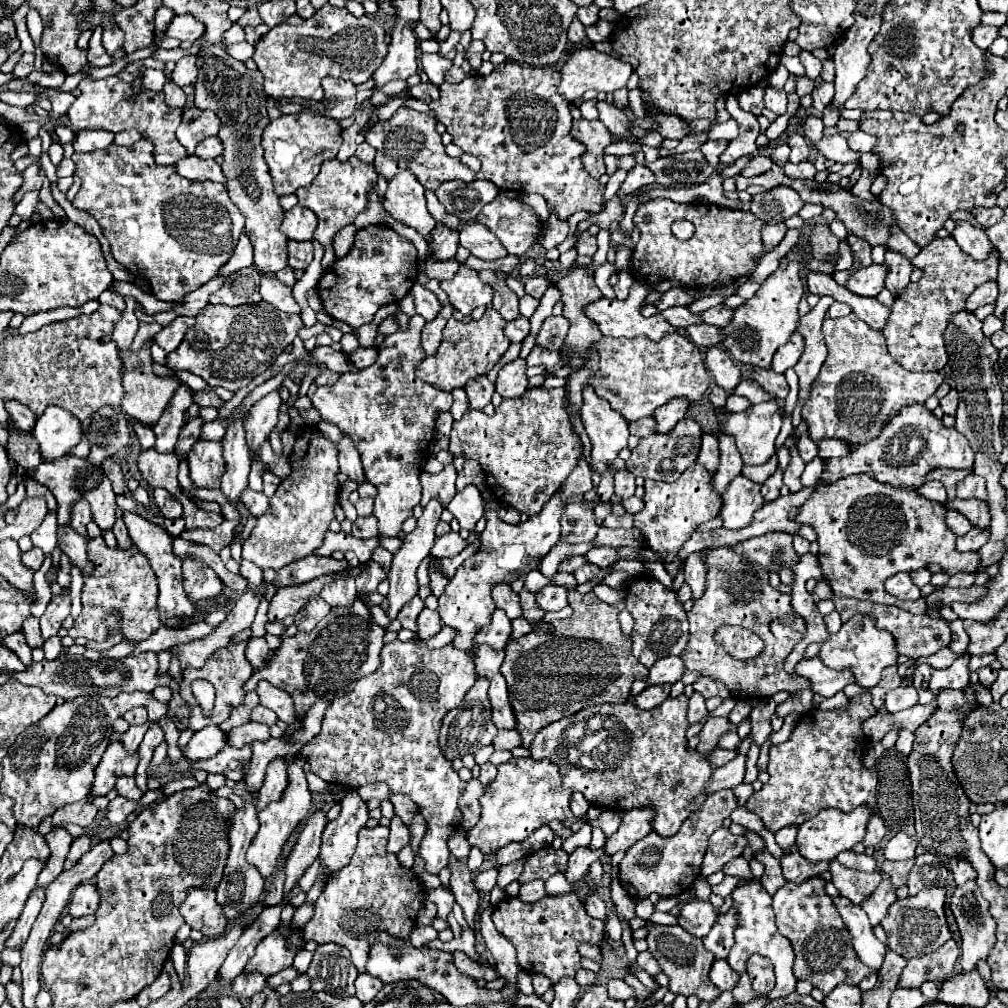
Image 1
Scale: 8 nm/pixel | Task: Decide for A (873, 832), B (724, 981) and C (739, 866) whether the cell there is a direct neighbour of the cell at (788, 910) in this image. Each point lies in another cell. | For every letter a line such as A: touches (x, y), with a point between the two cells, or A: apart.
A: apart
B: apart
C: apart

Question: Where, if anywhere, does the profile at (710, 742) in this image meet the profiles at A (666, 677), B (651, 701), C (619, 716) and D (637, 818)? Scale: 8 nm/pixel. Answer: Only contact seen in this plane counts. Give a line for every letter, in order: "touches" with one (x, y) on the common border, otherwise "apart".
A: apart
B: apart
C: touches (700, 754)
D: apart

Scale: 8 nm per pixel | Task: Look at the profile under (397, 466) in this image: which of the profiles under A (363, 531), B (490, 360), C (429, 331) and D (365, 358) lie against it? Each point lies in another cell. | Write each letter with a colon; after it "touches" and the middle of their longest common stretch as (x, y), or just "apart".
A: touches (377, 523)
B: touches (426, 381)
C: touches (421, 339)
D: touches (372, 364)

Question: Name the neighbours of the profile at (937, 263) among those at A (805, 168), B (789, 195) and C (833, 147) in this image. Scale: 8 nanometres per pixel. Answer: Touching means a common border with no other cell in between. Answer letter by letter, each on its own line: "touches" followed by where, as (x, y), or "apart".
A: apart
B: apart
C: apart

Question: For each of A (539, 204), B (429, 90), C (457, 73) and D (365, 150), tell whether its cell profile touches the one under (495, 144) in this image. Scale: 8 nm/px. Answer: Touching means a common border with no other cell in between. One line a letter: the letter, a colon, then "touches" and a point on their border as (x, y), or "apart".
A: touches (540, 195)
B: touches (438, 96)
C: touches (459, 81)
D: apart

